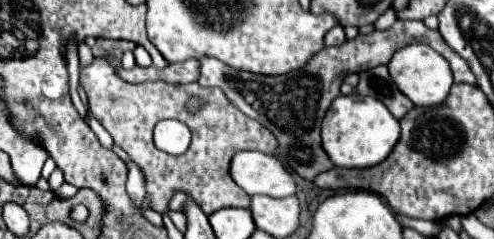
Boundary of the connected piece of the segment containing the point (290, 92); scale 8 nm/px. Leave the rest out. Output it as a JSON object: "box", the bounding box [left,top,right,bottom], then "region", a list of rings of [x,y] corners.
{"box":[198,21,476,181],"region":[[[396,21],[386,31],[372,31],[368,35],[358,35],[356,39],[350,39],[338,47],[324,47],[318,55],[314,55],[314,59],[310,59],[310,63],[306,63],[306,67],[302,67],[302,71],[290,71],[290,75],[250,75],[248,71],[234,71],[218,59],[202,57],[198,83],[202,87],[220,87],[234,107],[268,127],[278,139],[276,157],[302,179],[314,181],[316,175],[334,167],[334,163],[330,163],[330,157],[322,149],[320,123],[330,103],[340,95],[340,85],[344,83],[344,77],[350,73],[368,71],[370,67],[388,65],[394,51],[410,43],[426,43],[444,59],[448,59],[458,83],[476,83],[476,77],[470,71],[468,63],[444,43],[438,31],[428,29],[422,21]]]}

